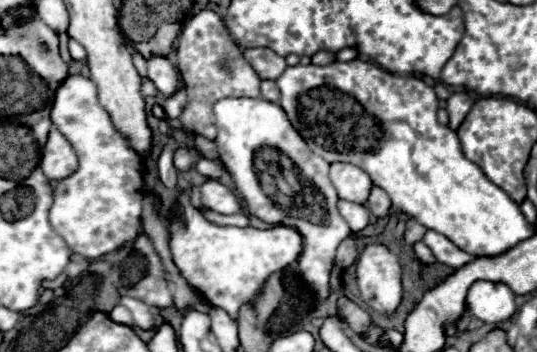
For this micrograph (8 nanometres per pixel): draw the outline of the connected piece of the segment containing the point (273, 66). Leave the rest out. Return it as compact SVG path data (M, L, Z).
M251 48L251 50L245 50L243 56L259 74L261 80L277 80L287 68L285 58L277 56L273 50L267 50L267 48Z

